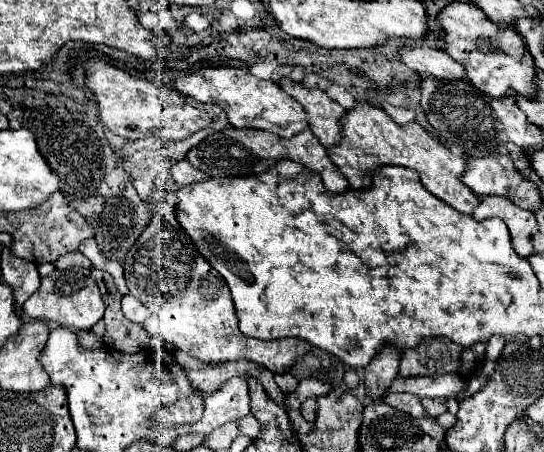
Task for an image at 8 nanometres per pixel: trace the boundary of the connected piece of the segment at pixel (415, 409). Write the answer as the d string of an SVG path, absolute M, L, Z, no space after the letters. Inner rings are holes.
M387 392L383 402L391 404L393 408L397 408L405 414L411 414L411 416L427 416L427 412L423 412L421 398L411 396L409 392Z

